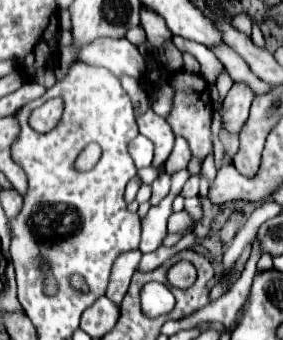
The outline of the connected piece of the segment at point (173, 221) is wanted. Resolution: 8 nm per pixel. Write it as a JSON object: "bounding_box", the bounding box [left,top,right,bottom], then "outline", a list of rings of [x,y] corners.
{"bounding_box":[167,210,191,232],"outline":[[[185,210],[173,212],[169,216],[169,224],[167,224],[169,232],[179,232],[179,230],[185,230],[189,226],[191,226],[191,218],[189,218],[189,214]]]}

